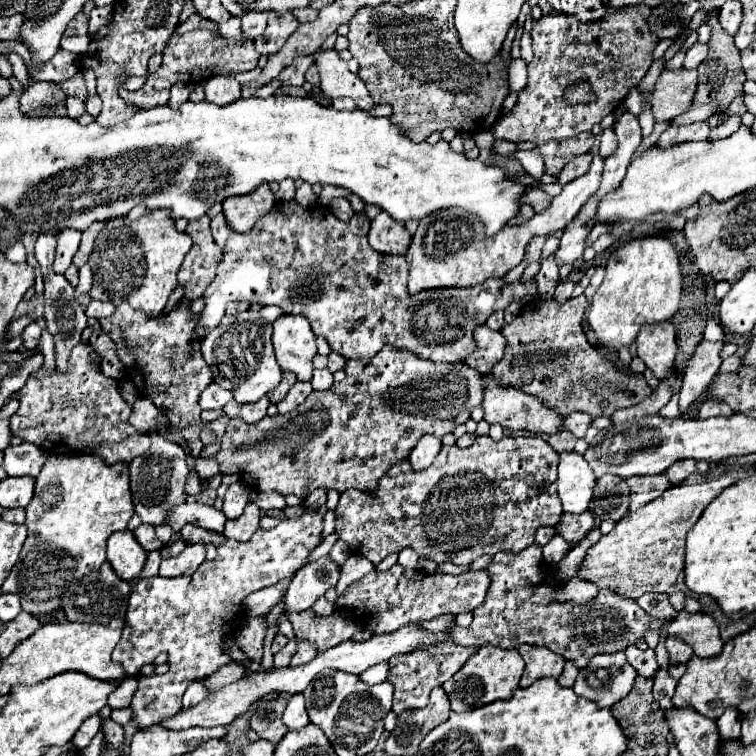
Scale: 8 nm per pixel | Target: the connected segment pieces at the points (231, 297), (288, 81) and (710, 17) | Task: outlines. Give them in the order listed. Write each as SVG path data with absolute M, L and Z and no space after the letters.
M292 199L276 203L274 209L266 213L266 217L256 221L250 233L244 235L232 231L224 247L224 259L218 263L218 273L202 295L204 309L198 319L198 329L192 337L192 351L202 343L206 333L220 325L226 303L248 301L262 306L276 305L284 313L304 315L310 321L314 335L324 337L332 351L346 359L360 359L362 363L370 363L370 359L384 345L392 345L394 349L406 349L430 361L454 363L464 361L476 349L474 329L478 325L484 325L494 311L504 311L512 301L518 301L530 289L530 283L506 283L502 279L494 279L470 289L430 289L410 297L406 293L406 281L396 281L408 275L406 259L374 253L374 249L368 245L368 229L370 219L364 213L354 213L350 221L340 221L326 207L306 209Z
M312 55L296 57L286 69L282 69L282 73L272 83L266 83L260 89L256 89L254 97L268 97L270 93L276 93L282 85L302 85L304 83L304 73L308 71L308 67L312 63L314 63Z
M708 13L704 23L712 27L712 35L710 35L710 41L708 41L708 57L698 67L698 89L696 89L694 105L718 103L720 111L726 111L726 107L730 105L730 101L734 97L738 97L738 95L744 93L742 85L746 81L746 75L744 75L742 67L740 67L740 51L736 49L734 39L720 27L718 15L716 13Z

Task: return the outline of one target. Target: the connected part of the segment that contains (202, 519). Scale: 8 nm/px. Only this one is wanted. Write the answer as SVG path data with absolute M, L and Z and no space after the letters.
M184 501L182 505L176 505L176 509L166 513L166 523L164 525L170 527L174 533L178 533L188 523L204 527L204 529L210 529L210 531L216 531L216 533L222 533L224 523L226 523L224 519L226 519L224 513L214 509L214 507L210 507L210 505Z

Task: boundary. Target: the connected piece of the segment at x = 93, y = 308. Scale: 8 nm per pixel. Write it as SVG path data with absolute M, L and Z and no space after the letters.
M92 301L86 307L86 315L94 317L94 319L102 319L102 317L110 317L114 313L114 305L110 301Z

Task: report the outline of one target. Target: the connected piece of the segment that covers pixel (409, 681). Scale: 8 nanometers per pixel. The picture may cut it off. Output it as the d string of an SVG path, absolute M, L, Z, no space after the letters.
M440 639L436 645L432 647L422 647L414 653L406 653L406 655L398 655L390 659L390 675L388 681L394 685L394 713L402 713L404 709L416 709L416 707L424 707L428 703L428 695L434 687L440 687L444 681L448 681L478 649L470 649L470 647L460 647L454 645L450 639Z

